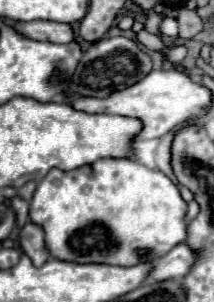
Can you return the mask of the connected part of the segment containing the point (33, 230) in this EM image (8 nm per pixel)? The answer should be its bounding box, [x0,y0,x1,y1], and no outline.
[20,221,50,265]

